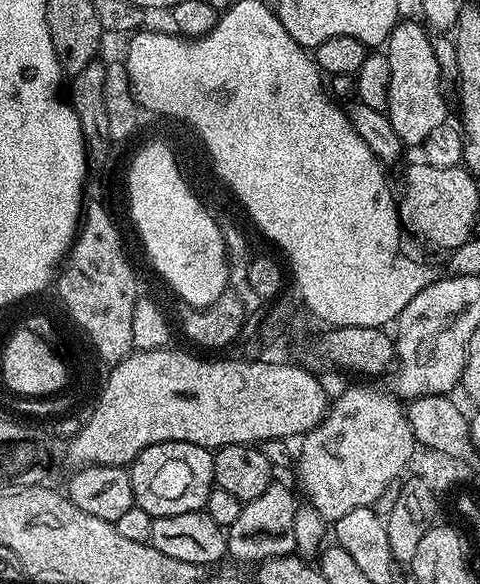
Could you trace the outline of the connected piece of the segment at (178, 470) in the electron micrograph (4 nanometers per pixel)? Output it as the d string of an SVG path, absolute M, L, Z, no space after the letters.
M162 442L142 450L130 465L135 507L152 517L201 511L213 490L212 452L190 442Z

